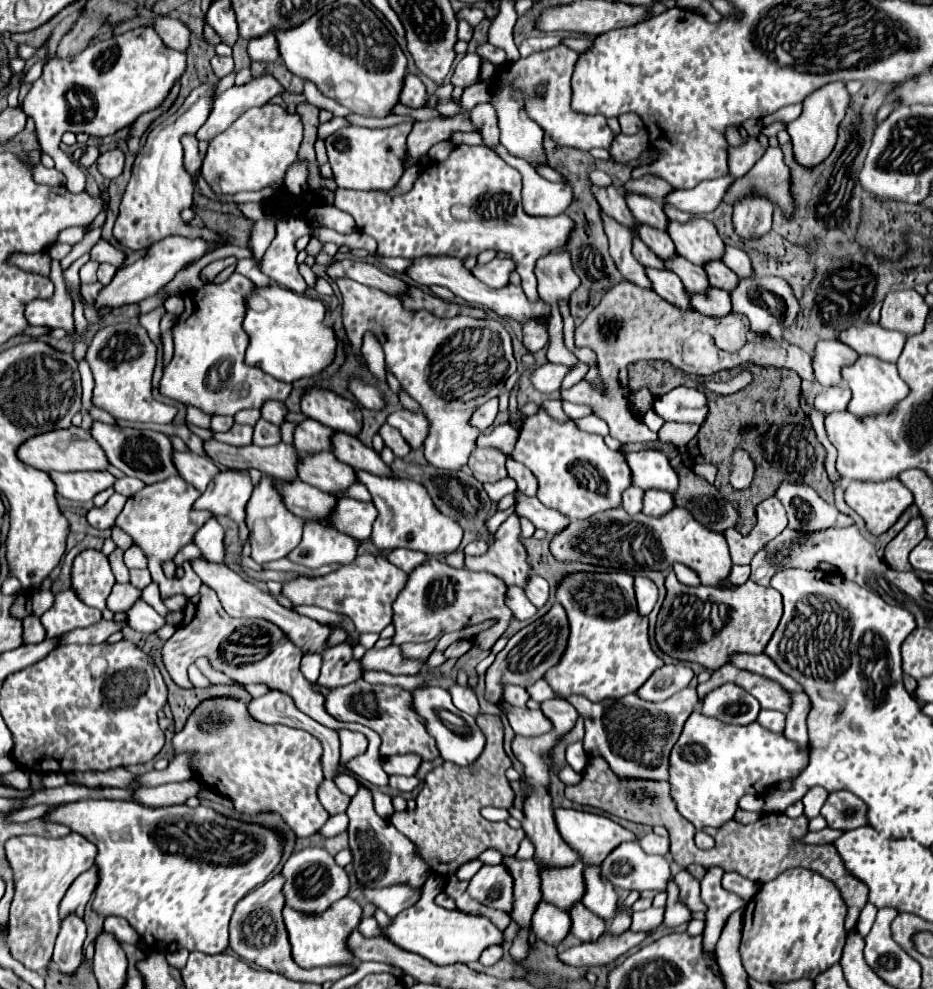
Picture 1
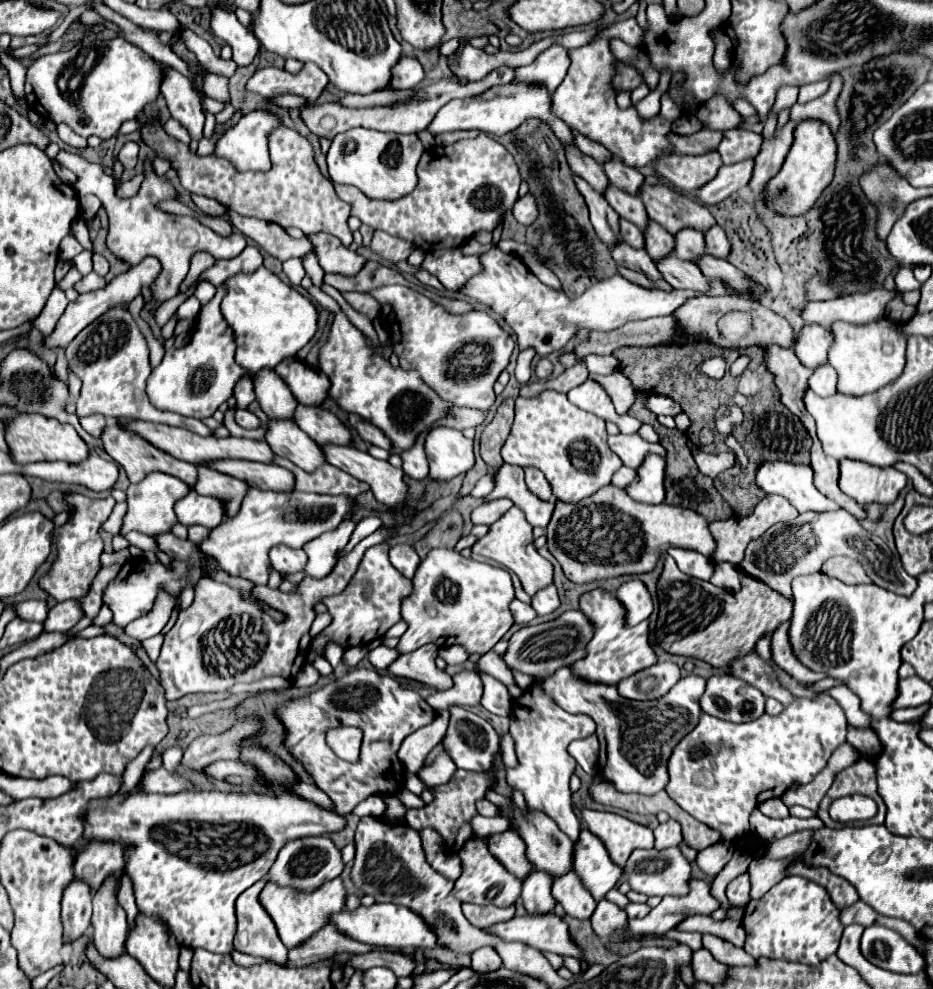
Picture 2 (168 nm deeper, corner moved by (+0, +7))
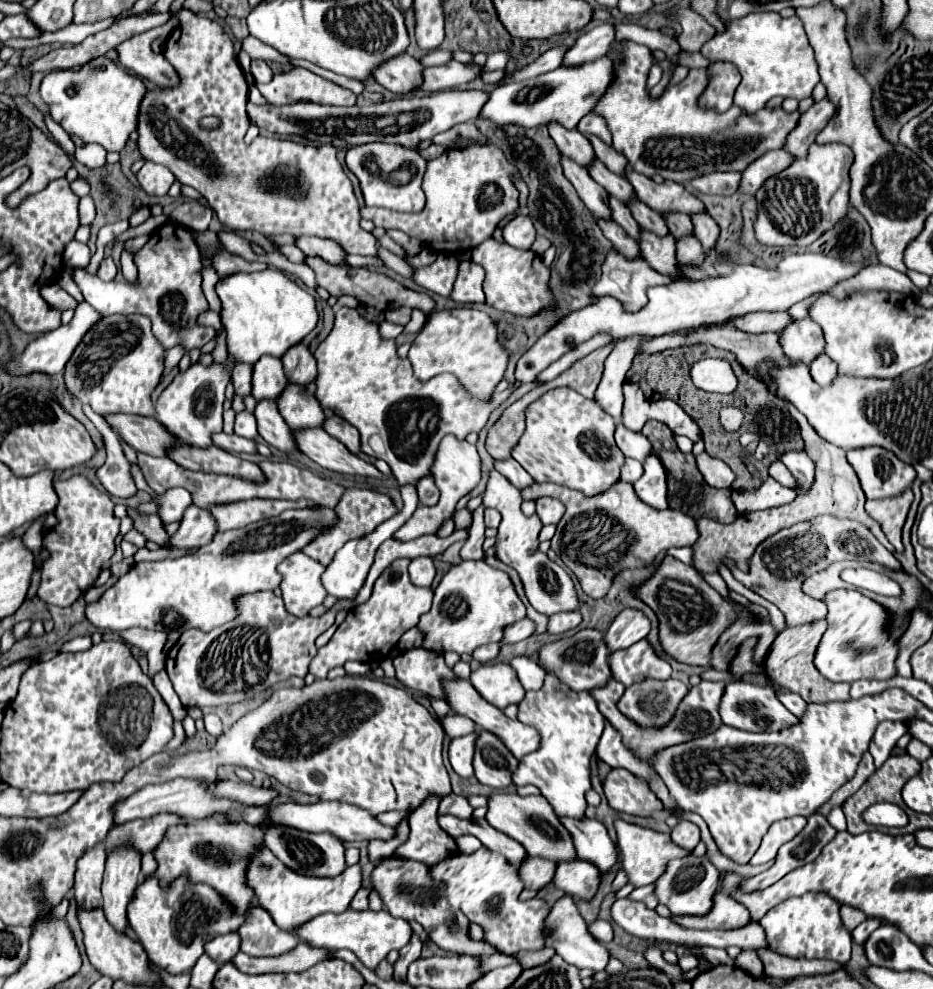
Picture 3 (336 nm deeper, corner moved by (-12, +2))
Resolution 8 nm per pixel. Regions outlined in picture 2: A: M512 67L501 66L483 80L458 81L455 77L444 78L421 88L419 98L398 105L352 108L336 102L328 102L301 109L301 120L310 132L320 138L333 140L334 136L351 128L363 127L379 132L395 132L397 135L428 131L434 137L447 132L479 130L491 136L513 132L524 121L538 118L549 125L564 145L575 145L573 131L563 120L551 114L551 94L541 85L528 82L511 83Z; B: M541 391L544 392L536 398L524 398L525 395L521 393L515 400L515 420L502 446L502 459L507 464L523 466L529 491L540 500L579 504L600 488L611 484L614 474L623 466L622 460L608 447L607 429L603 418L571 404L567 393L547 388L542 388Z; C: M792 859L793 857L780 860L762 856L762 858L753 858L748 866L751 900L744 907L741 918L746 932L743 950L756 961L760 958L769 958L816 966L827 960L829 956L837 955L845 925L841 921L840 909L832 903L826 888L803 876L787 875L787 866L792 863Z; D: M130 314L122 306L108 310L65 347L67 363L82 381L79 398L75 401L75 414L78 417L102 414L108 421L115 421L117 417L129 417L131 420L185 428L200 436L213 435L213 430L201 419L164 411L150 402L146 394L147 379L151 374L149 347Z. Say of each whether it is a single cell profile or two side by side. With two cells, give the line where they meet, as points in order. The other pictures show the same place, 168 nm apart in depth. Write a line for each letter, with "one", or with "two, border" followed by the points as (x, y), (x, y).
A: two, border (510, 83), (489, 87), (477, 95), (450, 99), (424, 128)
B: two, border (523, 466), (534, 466), (543, 474), (549, 483), (552, 499)
C: two, border (787, 875), (772, 885), (759, 898), (751, 899)
D: one

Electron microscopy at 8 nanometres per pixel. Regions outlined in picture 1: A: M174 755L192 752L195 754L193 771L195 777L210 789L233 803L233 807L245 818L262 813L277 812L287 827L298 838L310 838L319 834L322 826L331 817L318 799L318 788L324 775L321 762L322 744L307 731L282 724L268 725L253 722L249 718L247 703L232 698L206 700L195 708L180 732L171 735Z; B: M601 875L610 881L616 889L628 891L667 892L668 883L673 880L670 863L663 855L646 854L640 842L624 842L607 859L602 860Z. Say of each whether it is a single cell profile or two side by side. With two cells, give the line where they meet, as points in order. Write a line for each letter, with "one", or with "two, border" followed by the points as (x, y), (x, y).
A: one
B: one

